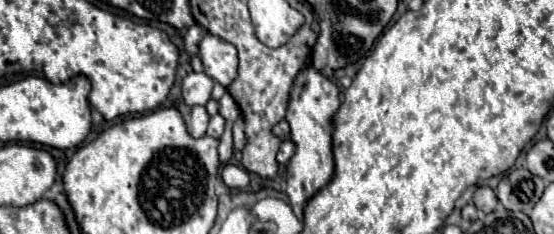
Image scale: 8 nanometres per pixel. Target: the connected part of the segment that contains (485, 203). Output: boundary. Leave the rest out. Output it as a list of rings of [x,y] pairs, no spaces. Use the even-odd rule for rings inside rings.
[[[477,187],[475,195],[473,195],[473,203],[477,209],[481,209],[483,213],[491,213],[497,205],[497,197],[495,191],[489,187]]]

